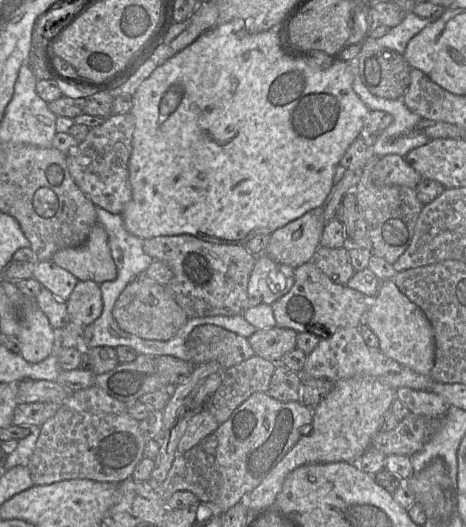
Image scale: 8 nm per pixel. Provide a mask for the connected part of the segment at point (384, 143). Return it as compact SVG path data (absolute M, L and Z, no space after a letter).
M359 73L354 78L353 89L363 103L370 109L370 111L384 111L391 114L393 117L393 122L391 125L383 131L376 143L371 147L373 156L382 158L386 155L394 154L405 157L415 148L429 143L431 139L415 129L416 125L422 118L407 108L403 98L389 100L374 96L361 81Z

